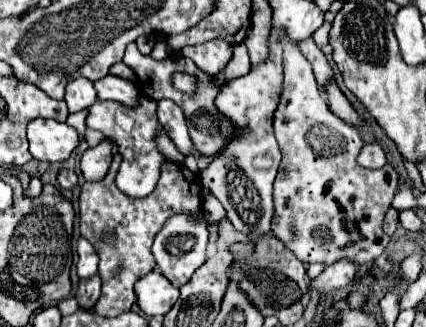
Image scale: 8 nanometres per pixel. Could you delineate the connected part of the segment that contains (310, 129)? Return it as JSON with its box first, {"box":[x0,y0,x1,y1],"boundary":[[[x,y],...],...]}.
{"box":[272,38,398,266],"boundary":[[[282,38],[282,42],[284,42],[286,78],[284,78],[284,92],[280,98],[280,106],[274,114],[274,130],[276,130],[276,140],[280,144],[282,162],[274,182],[272,232],[304,264],[330,266],[340,258],[348,258],[348,262],[354,262],[356,266],[364,266],[368,262],[374,262],[390,242],[390,236],[382,230],[382,222],[390,208],[392,196],[396,192],[398,174],[392,168],[392,164],[386,164],[378,170],[368,170],[356,164],[356,156],[364,146],[356,128],[352,128],[342,118],[332,114],[332,110],[320,96],[320,90],[312,74],[312,66],[300,54],[298,46],[286,38]]]}

